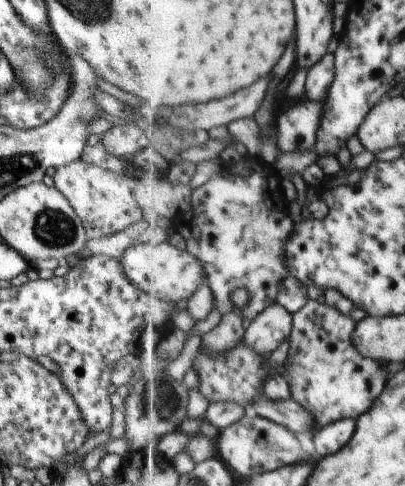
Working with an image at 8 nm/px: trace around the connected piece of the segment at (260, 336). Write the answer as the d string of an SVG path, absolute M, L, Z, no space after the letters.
M273 304L258 315L246 330L245 342L269 358L281 343L294 334L294 314L281 304Z

